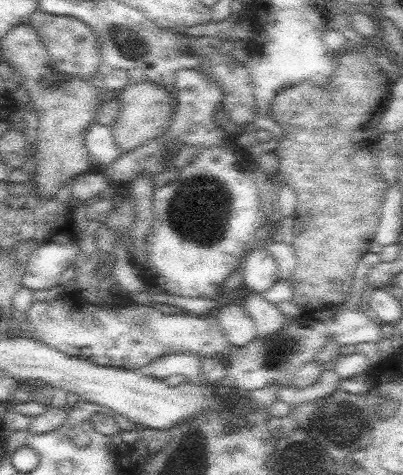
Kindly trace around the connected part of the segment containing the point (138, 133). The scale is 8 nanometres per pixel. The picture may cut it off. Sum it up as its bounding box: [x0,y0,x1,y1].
[112,79,177,154]

